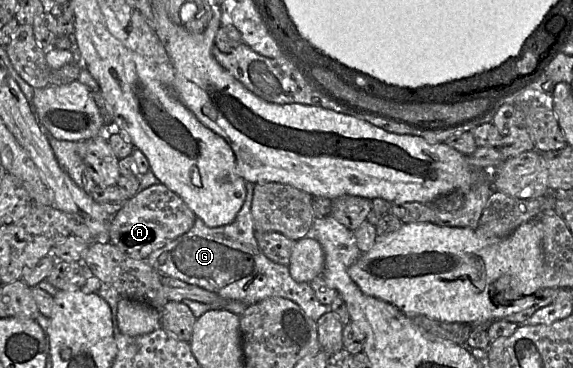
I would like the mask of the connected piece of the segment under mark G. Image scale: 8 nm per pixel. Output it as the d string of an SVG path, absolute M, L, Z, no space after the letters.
M246 182L245 201L232 223L211 228L196 217L188 232L155 250L146 260L163 276L178 279L247 306L270 297L290 299L317 322L323 314L330 311L330 306L321 304L308 283L296 282L291 277L288 266L271 261L258 246L251 214L253 186L254 184Z

